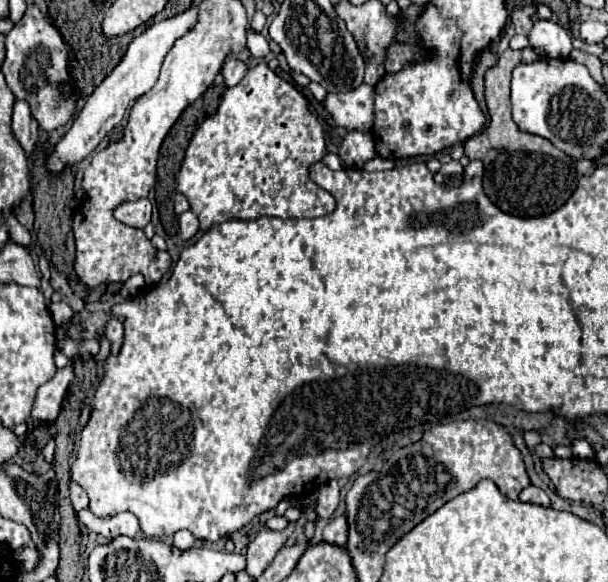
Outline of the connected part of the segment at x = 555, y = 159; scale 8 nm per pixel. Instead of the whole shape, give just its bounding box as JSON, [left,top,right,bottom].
[465,49,577,215]

